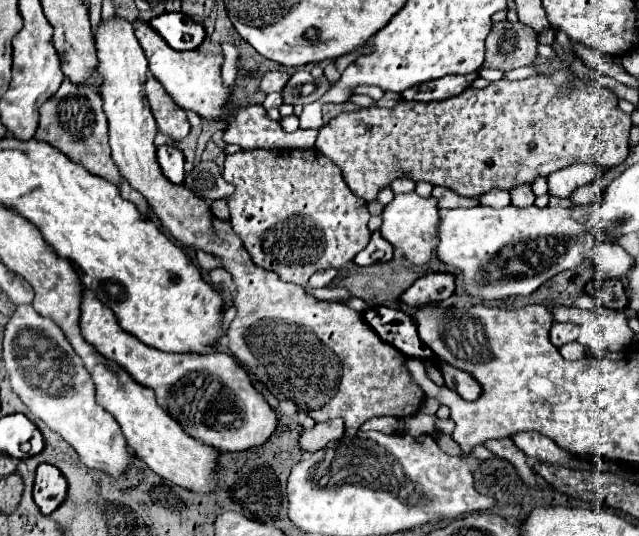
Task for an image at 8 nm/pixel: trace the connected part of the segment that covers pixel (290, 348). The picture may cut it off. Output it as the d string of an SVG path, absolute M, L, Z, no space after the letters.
M112 18L106 24L100 22L96 48L112 158L120 174L148 200L162 226L182 246L220 258L222 268L234 276L236 318L226 338L228 348L242 366L280 402L292 402L298 412L306 412L316 422L342 418L346 428L360 428L374 416L406 418L416 414L424 402L424 392L412 382L404 366L406 356L382 342L378 334L362 322L360 312L342 302L316 300L302 286L284 282L278 274L256 266L228 220L216 218L206 200L198 198L182 184L172 184L162 174L154 146L156 122L144 94L148 62L134 36L132 24L122 18Z

